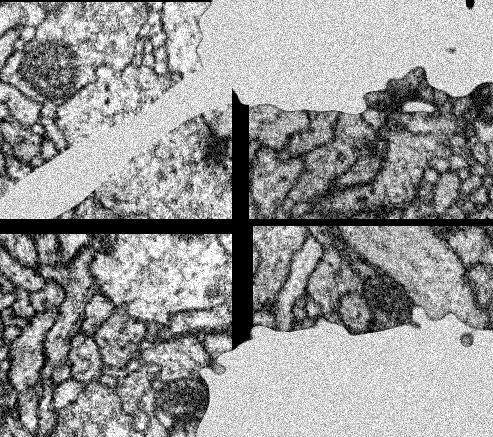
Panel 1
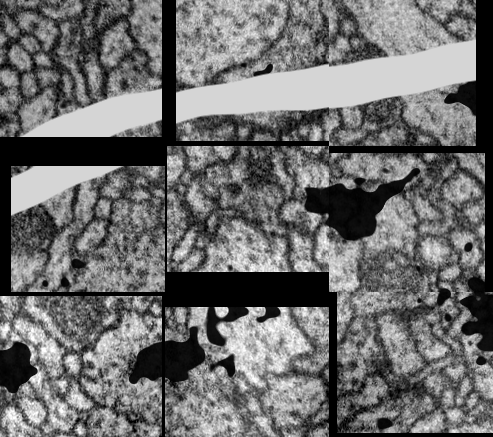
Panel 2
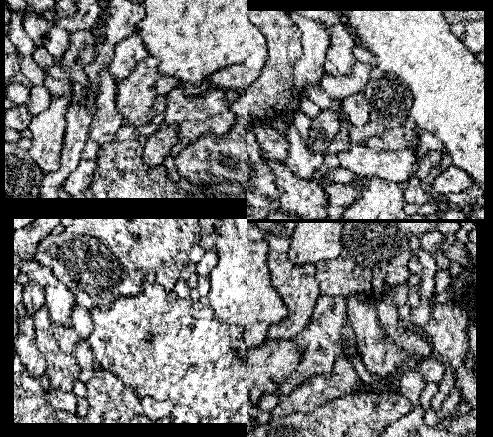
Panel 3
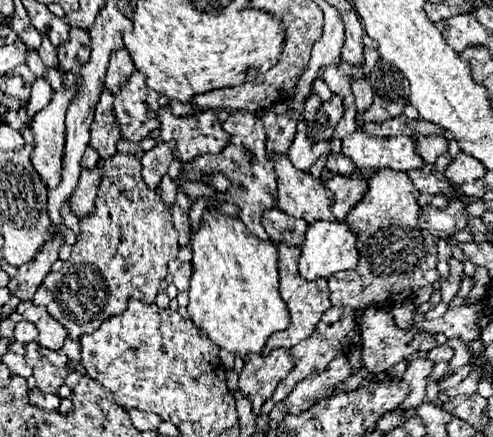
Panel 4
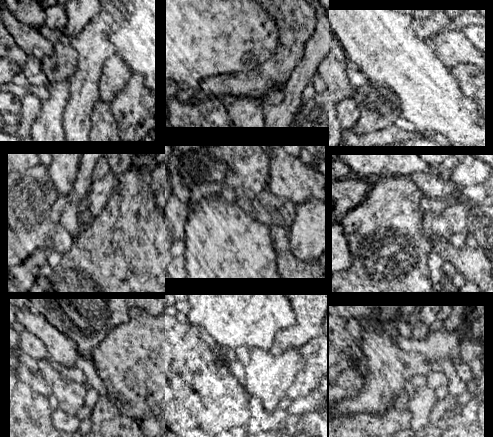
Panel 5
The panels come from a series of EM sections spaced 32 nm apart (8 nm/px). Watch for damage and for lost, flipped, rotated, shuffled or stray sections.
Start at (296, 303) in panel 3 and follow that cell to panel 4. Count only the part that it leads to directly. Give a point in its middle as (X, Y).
(308, 301)

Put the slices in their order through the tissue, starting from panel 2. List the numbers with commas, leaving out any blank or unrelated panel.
2, 3, 4, 5, 1

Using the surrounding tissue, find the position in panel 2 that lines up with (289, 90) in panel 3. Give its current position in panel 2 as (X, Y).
(305, 55)

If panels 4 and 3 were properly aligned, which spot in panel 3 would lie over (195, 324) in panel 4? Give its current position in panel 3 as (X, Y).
(217, 310)

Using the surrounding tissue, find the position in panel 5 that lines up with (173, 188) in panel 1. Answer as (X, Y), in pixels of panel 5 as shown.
(178, 391)

